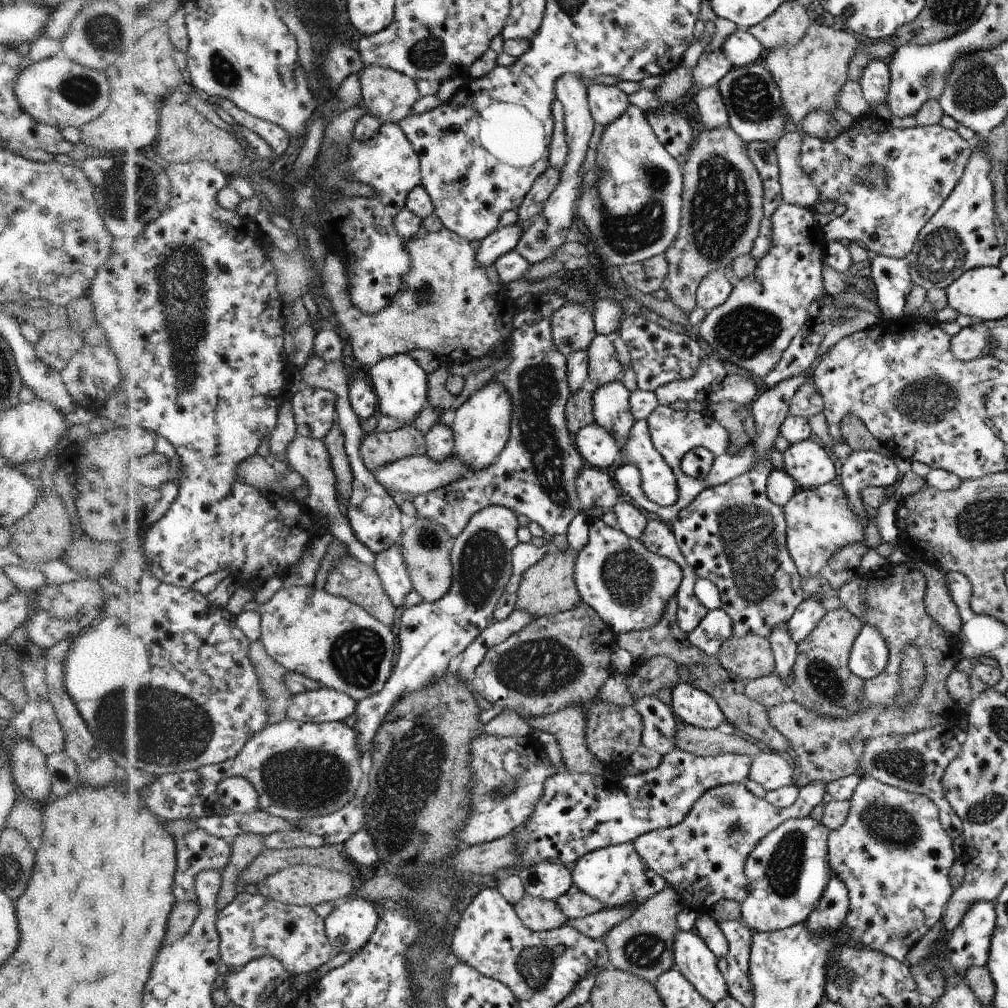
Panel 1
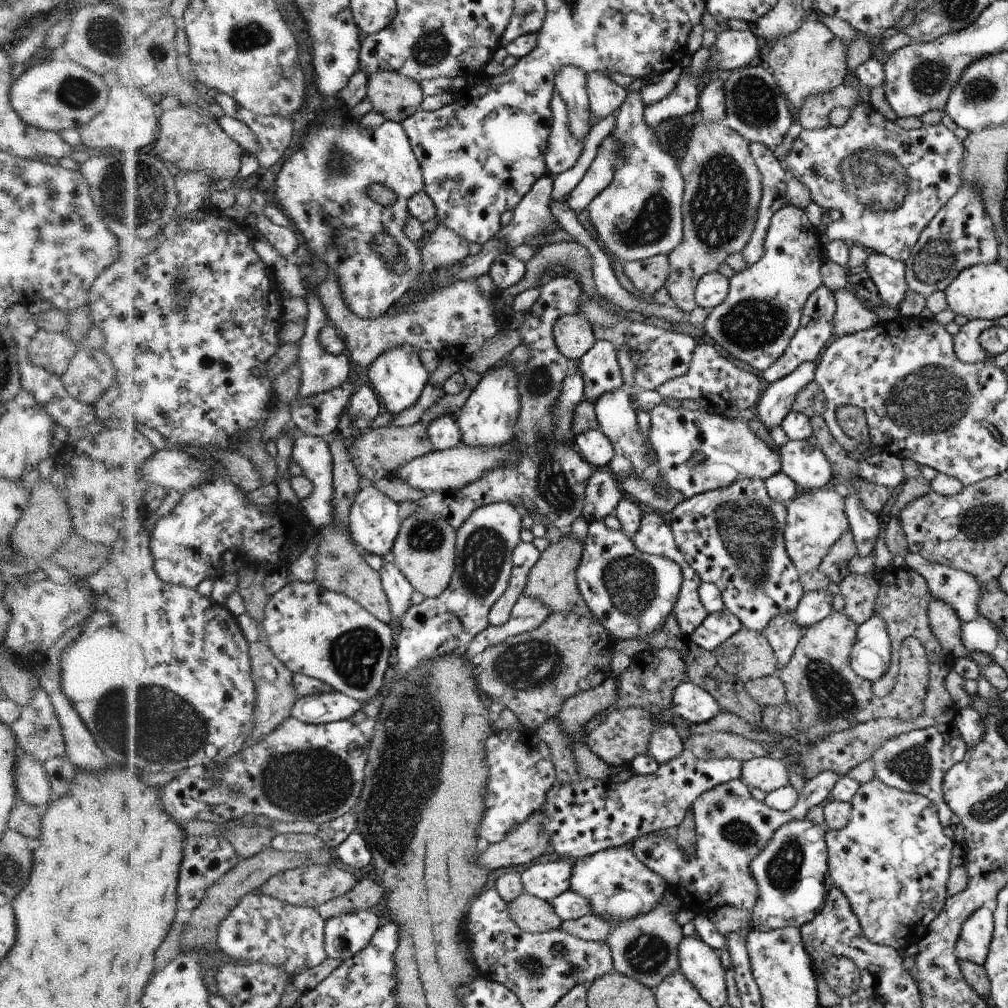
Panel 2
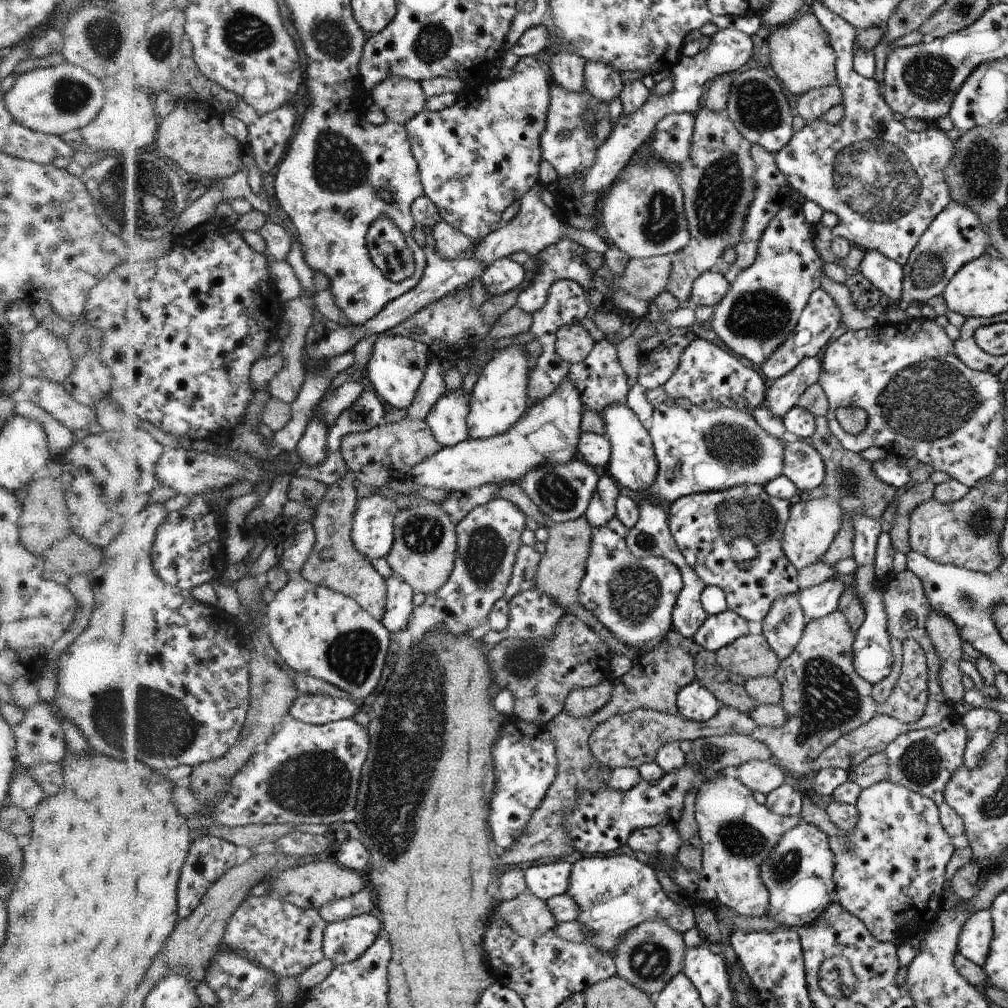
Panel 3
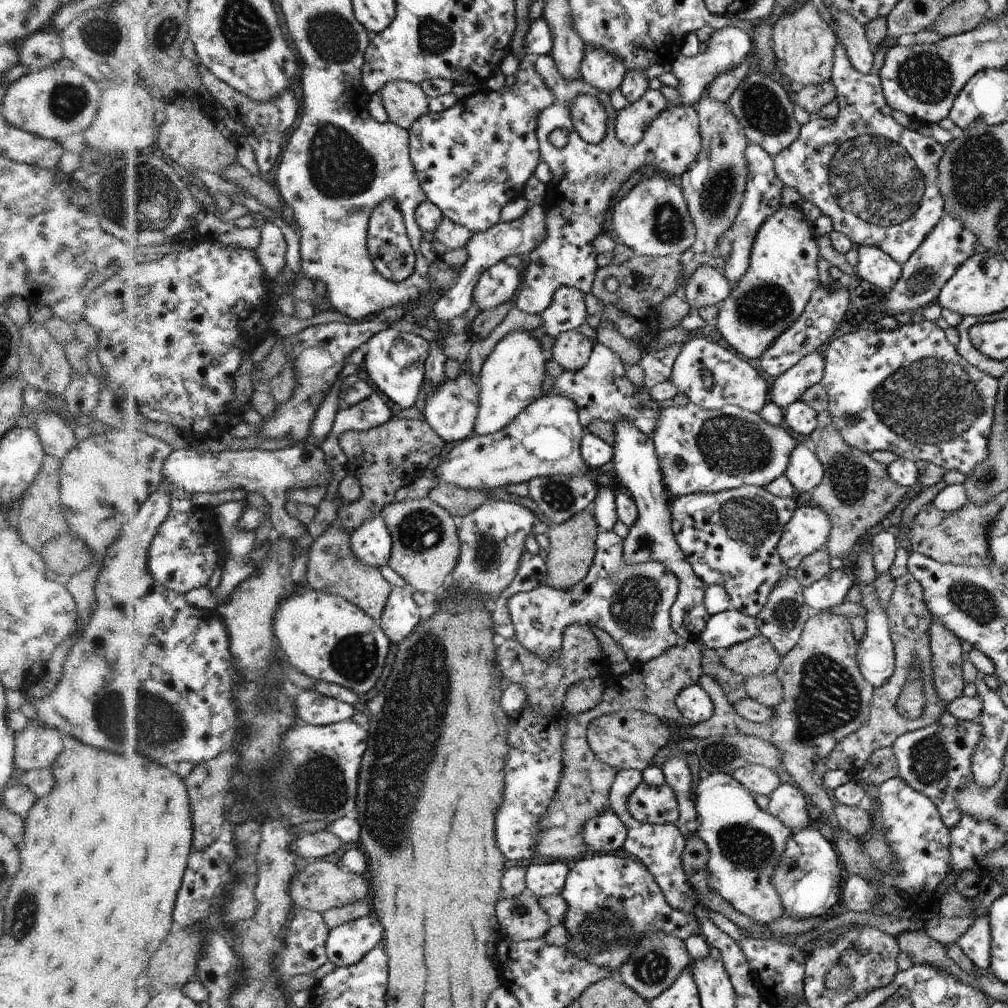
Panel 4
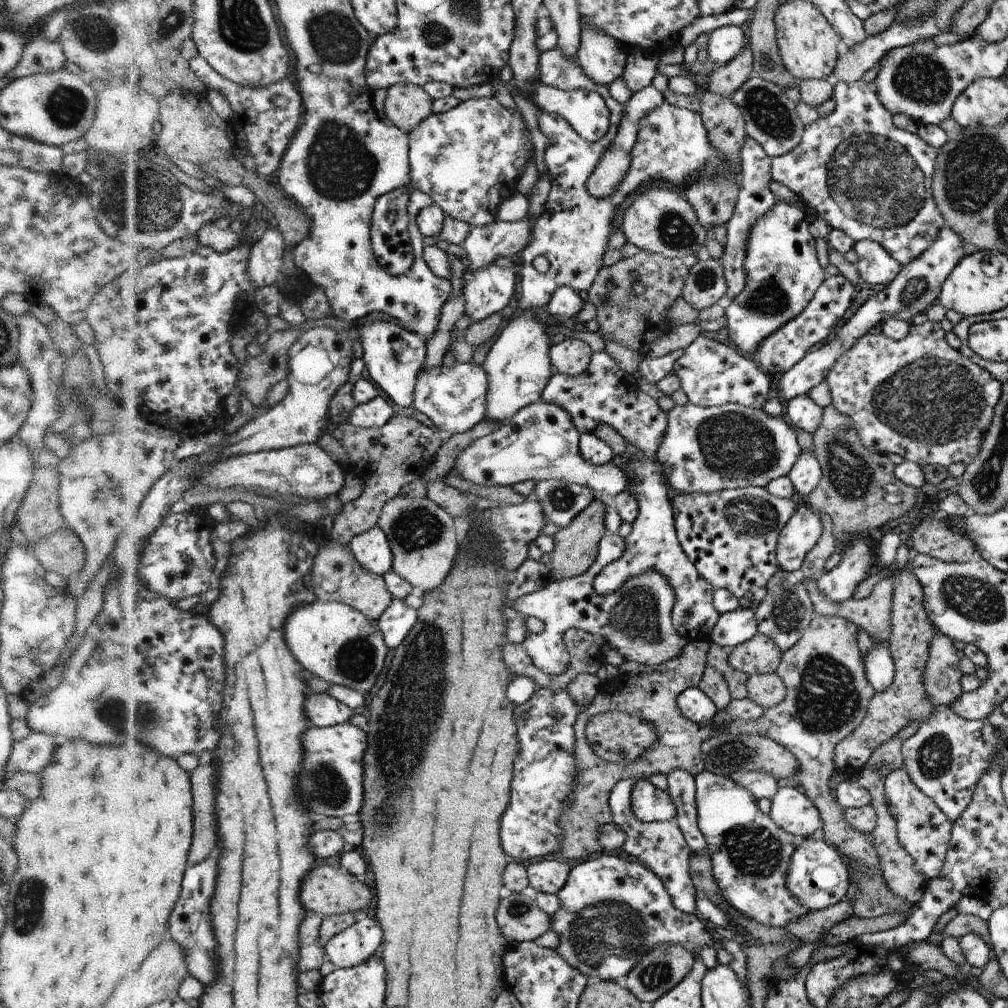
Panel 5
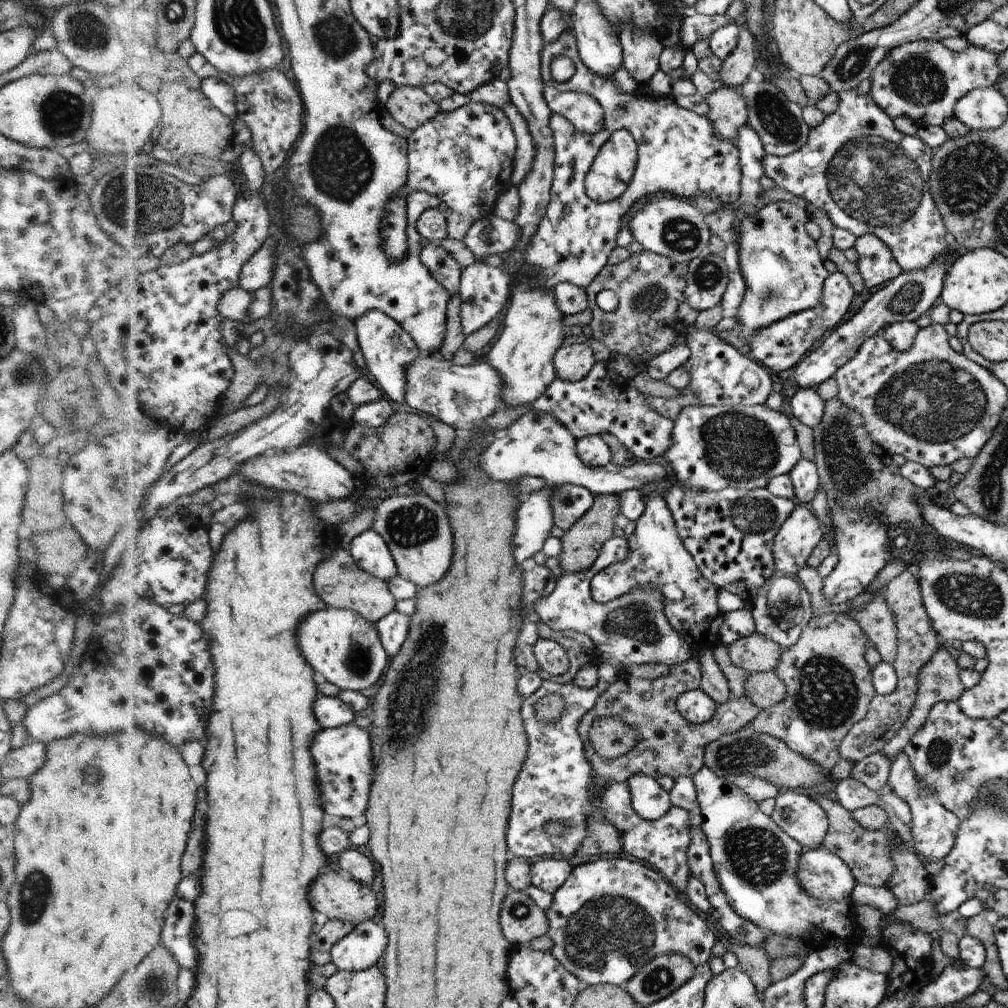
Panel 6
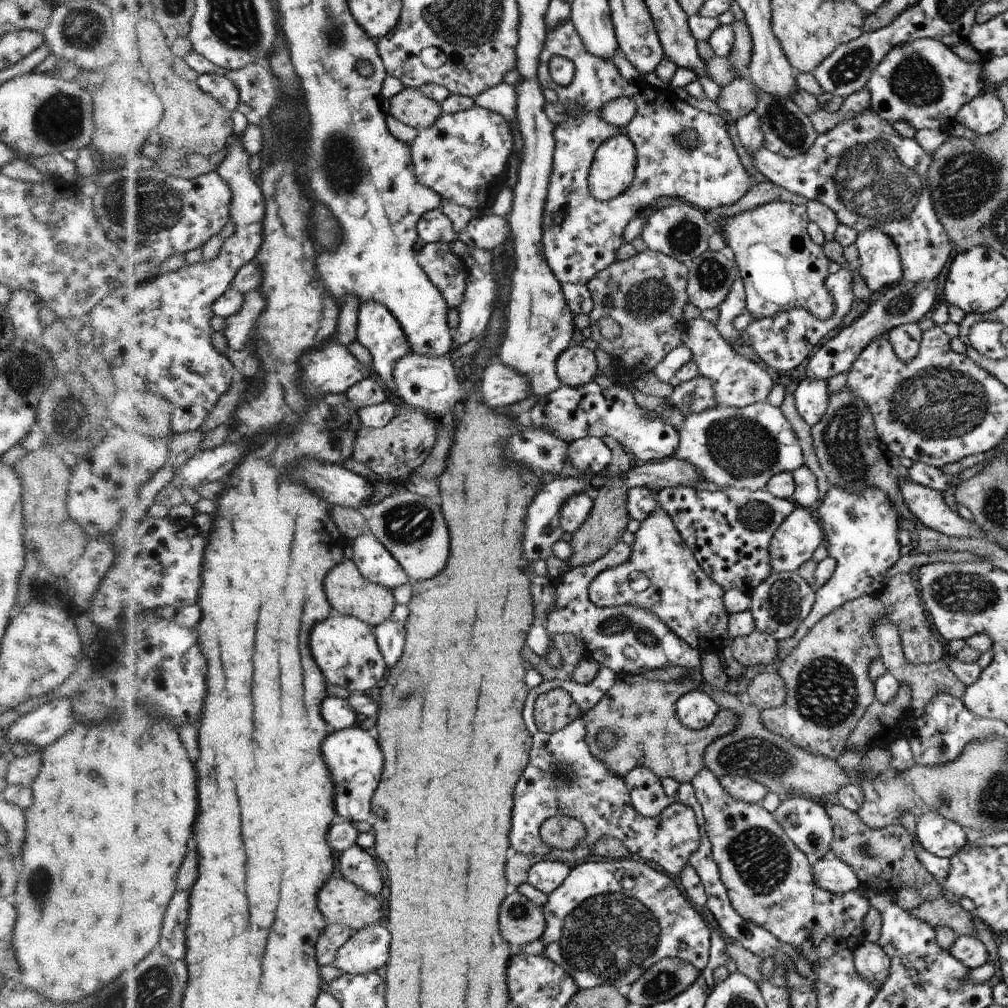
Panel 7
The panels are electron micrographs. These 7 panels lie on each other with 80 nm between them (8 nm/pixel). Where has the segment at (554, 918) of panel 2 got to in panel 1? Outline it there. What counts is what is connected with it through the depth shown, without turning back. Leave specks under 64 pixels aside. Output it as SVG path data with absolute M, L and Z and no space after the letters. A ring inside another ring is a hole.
M526 894L513 907L525 926L533 931L557 929L566 924L565 914L555 901Z

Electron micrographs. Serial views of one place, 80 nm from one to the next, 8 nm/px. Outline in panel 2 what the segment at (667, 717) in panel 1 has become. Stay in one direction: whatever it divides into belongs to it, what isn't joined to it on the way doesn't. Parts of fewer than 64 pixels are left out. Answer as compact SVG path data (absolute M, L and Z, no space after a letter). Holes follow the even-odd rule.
M649 707L648 710L655 720L655 731L652 741L649 742L649 752L661 765L679 757L685 748L675 727L668 720L662 719L664 711L657 707Z

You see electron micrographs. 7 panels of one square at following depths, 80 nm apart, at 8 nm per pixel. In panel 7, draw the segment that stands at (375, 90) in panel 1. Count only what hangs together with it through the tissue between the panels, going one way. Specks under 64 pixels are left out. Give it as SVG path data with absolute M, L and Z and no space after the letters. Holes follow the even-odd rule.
M406 87L391 98L389 113L419 131L434 125L444 110L420 88Z

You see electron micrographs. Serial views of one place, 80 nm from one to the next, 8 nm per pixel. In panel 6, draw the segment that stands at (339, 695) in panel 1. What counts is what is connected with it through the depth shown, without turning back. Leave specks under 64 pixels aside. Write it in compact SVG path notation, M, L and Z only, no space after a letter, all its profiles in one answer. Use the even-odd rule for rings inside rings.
M322 696L316 706L316 714L322 726L335 729L354 723L356 711L349 702L344 702L342 697Z

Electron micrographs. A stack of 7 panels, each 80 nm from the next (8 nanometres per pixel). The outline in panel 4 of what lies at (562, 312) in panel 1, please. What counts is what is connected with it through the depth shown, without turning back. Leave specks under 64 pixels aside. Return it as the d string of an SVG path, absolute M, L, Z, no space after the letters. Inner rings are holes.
M576 329L564 331L554 343L549 355L564 370L578 371L589 362L592 356L593 342Z

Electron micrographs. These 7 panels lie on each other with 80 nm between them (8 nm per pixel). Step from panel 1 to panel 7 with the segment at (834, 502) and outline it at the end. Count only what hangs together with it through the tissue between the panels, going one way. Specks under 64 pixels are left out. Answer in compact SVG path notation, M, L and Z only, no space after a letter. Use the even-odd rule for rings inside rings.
M796 506L796 508L784 519L784 522L774 532L770 539L768 552L770 566L774 573L794 572L813 558L814 551L824 542L824 528L816 513L812 509Z

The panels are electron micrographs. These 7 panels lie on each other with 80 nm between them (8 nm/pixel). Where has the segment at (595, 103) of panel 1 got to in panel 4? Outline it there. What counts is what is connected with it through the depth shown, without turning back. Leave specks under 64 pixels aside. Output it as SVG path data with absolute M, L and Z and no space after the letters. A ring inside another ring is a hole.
M596 47L583 49L579 73L580 78L608 94L621 86L628 68L615 54Z

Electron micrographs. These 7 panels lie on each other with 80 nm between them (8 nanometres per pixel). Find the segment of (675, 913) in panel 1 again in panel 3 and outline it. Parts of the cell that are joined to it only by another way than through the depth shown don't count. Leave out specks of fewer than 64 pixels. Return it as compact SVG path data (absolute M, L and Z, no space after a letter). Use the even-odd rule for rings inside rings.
M646 921L631 929L617 944L614 956L617 975L655 997L674 976L682 972L686 951L683 934L672 930L667 923Z

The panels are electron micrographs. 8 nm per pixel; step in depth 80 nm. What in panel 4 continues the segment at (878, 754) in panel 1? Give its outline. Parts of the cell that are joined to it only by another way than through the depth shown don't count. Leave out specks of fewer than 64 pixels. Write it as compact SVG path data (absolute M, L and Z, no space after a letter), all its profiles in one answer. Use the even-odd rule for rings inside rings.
M946 710L940 720L918 729L904 733L898 737L892 746L896 760L898 775L900 775L914 790L928 795L941 811L941 817L945 825L953 830L953 826L961 820L961 807L957 803L957 794L961 788L966 786L966 781L973 780L973 754L977 752L977 744L983 735L982 725L978 721L965 721L958 719L955 715Z

